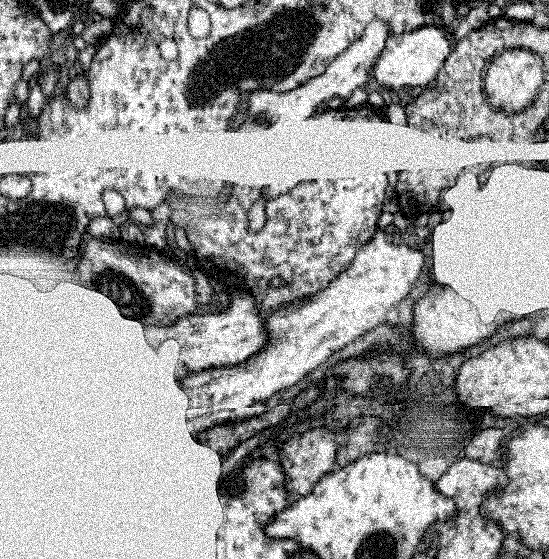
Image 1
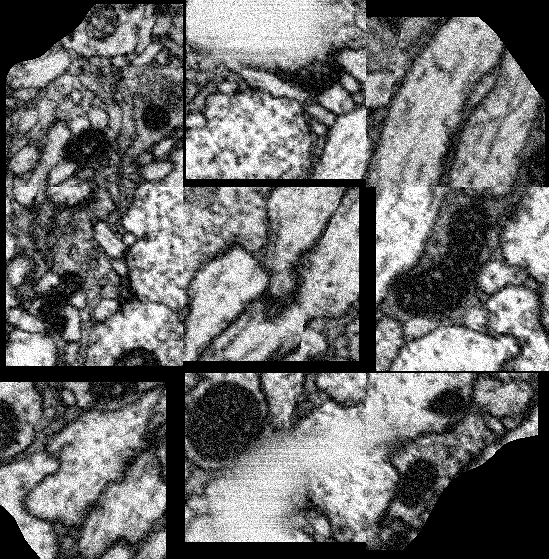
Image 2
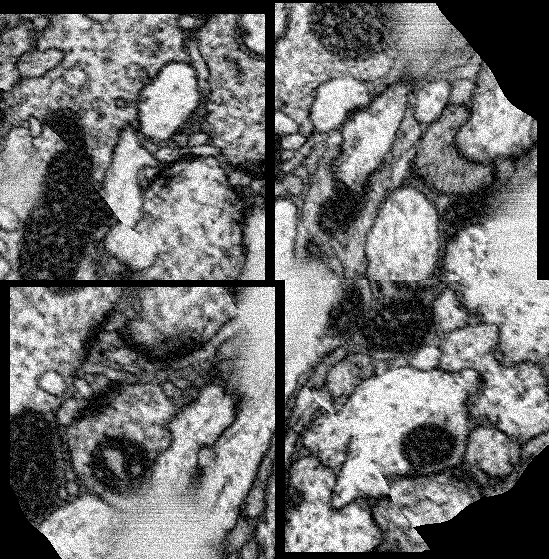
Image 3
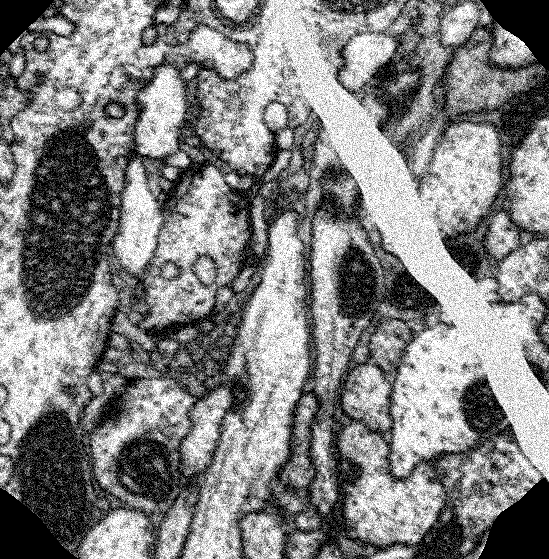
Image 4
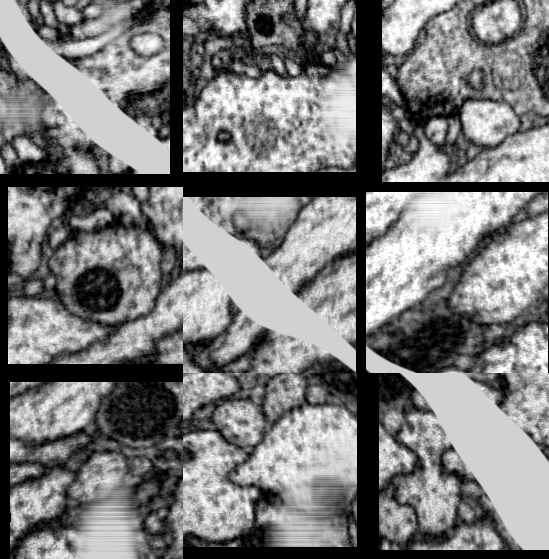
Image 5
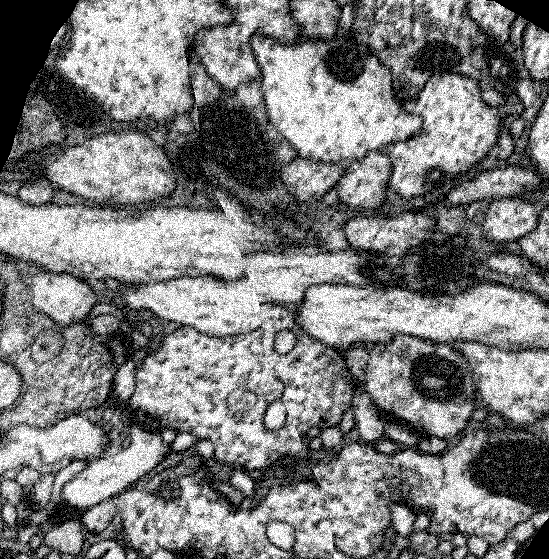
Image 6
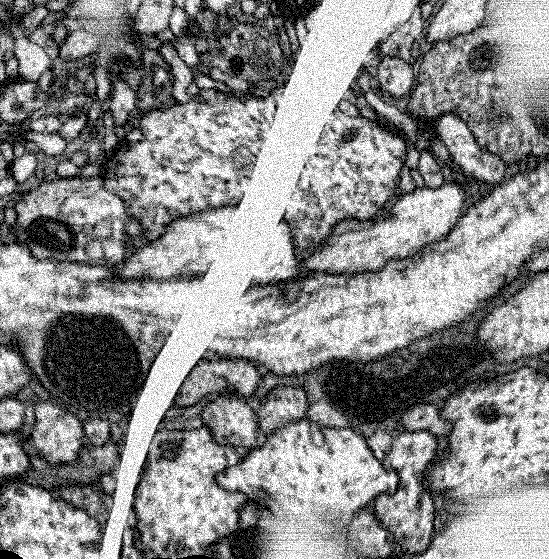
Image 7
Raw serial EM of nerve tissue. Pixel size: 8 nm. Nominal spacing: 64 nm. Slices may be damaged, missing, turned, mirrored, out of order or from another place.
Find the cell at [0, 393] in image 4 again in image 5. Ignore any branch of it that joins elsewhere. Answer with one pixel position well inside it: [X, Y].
[26, 150]

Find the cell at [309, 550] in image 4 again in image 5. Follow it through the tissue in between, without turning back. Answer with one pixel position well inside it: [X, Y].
[100, 475]

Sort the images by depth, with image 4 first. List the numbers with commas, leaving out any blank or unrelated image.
4, 3, 1, 6, 5, 2, 7

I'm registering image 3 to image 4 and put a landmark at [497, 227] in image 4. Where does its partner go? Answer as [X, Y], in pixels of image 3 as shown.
[447, 302]

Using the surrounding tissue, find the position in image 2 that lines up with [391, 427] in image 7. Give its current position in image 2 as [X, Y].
[473, 301]

